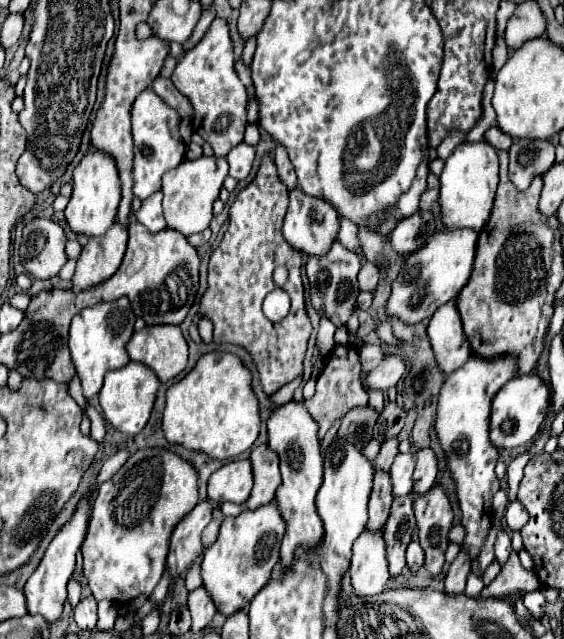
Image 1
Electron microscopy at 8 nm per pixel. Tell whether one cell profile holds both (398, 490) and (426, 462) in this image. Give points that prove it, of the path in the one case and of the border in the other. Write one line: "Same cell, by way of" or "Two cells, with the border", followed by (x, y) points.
Two cells, with the border (410, 495), (412, 490), (412, 477), (414, 467), (416, 464), (416, 457), (414, 457), (414, 452)

